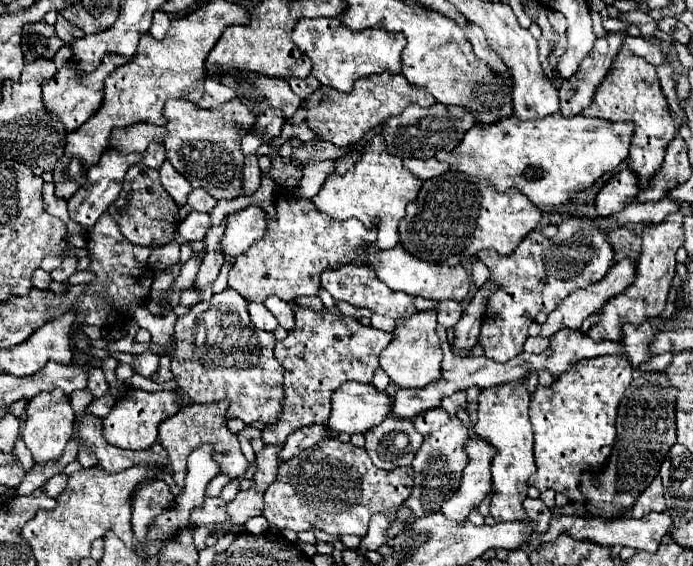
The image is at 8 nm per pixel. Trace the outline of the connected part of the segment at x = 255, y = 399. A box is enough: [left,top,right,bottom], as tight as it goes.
[171,289,285,425]

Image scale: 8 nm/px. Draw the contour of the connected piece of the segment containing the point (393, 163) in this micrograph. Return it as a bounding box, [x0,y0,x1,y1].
[315,133,423,249]

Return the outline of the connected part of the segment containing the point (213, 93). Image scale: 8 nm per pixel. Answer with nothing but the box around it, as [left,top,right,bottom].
[197,77,235,107]

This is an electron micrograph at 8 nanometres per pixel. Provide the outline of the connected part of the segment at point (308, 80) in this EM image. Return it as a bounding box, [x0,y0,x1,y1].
[289,75,319,99]

